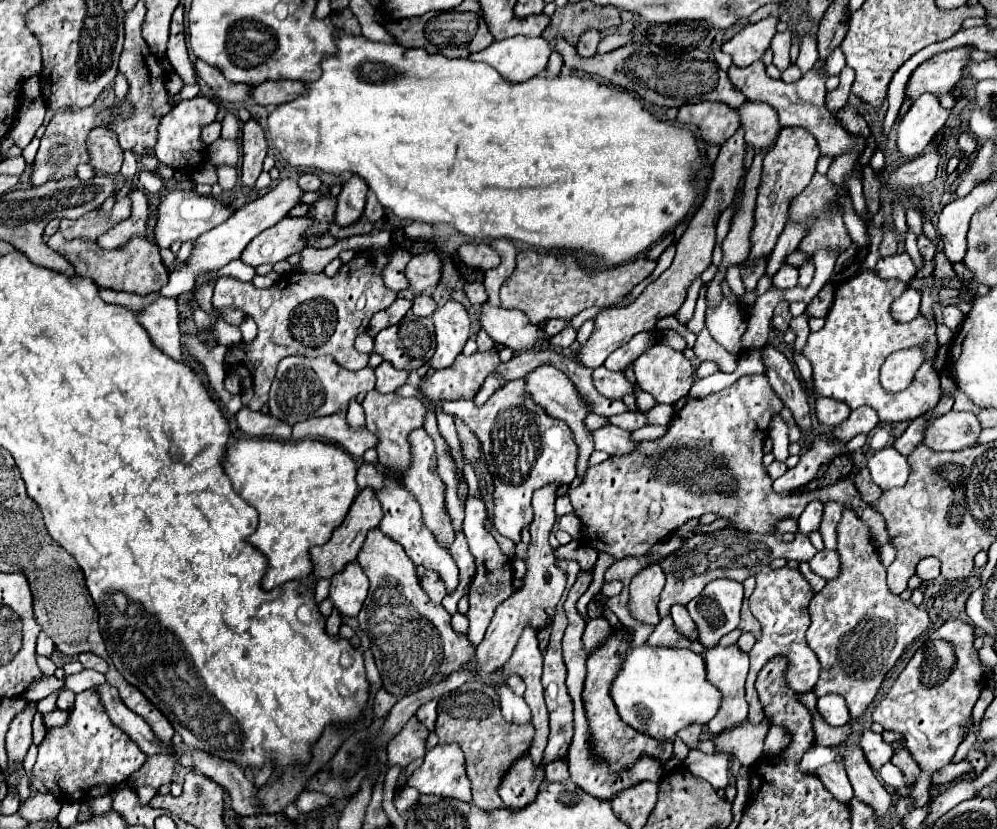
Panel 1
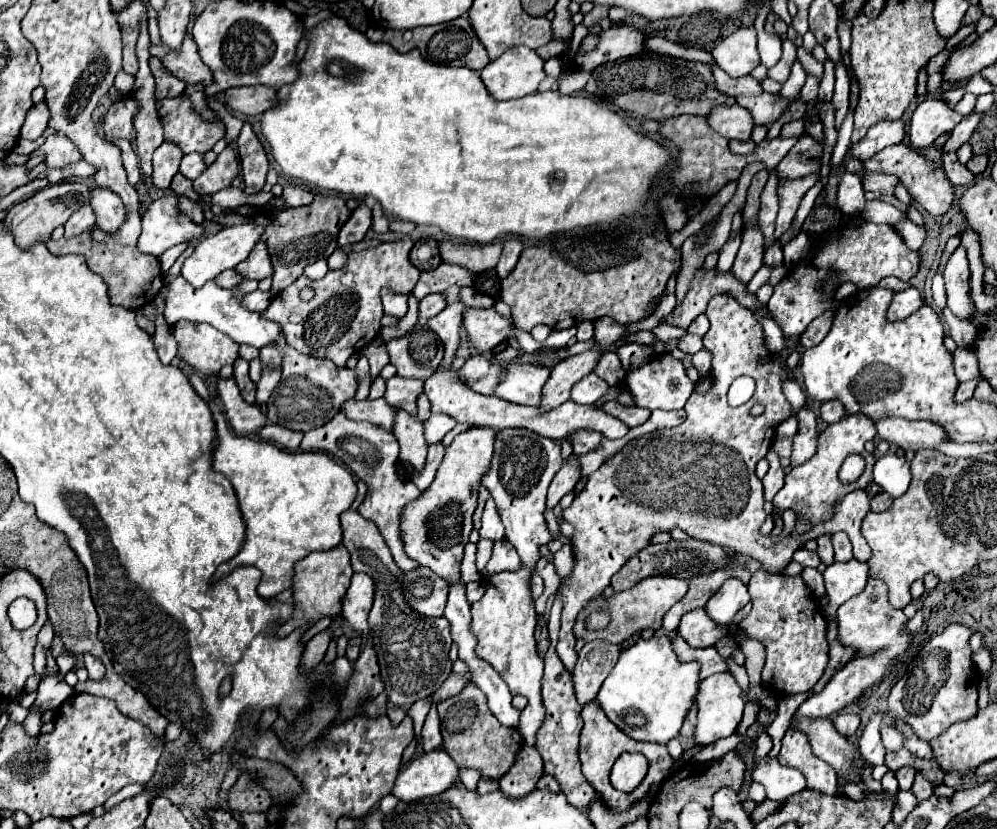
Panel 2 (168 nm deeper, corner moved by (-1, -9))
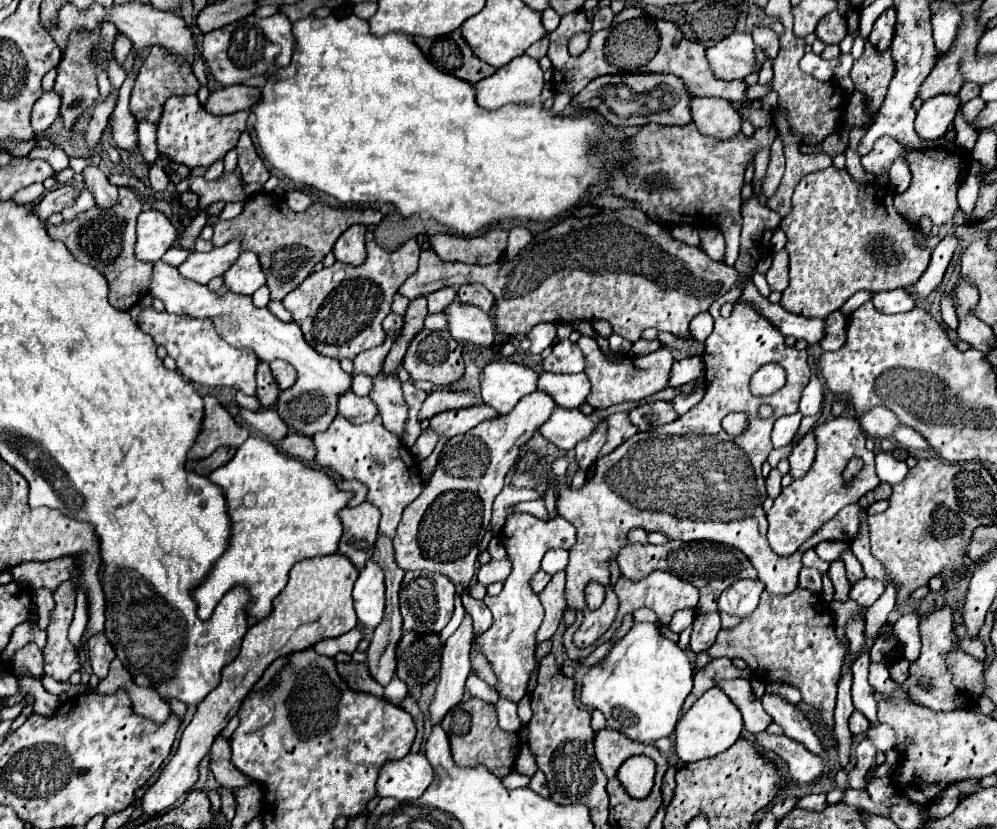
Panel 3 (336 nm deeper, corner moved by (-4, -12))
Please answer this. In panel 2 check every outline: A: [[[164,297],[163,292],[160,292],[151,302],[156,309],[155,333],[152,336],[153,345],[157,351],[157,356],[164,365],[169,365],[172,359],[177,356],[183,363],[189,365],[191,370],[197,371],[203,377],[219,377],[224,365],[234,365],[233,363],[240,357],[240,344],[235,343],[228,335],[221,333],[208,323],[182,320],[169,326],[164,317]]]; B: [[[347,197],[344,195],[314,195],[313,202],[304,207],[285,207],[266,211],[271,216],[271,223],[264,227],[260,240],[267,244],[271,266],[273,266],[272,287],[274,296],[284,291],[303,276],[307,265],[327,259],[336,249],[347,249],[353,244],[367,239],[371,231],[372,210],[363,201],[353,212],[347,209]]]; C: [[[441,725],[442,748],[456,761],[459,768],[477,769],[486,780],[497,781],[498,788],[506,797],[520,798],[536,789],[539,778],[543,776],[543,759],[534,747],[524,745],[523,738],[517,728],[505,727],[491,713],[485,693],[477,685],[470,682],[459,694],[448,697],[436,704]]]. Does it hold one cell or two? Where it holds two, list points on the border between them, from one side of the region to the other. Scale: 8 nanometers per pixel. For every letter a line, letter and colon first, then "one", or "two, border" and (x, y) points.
A: two, border (170, 326), (168, 332), (176, 342), (176, 355)
B: two, border (352, 212), (338, 230), (336, 241), (338, 247)
C: two, border (524, 745), (516, 753), (508, 771), (496, 780)

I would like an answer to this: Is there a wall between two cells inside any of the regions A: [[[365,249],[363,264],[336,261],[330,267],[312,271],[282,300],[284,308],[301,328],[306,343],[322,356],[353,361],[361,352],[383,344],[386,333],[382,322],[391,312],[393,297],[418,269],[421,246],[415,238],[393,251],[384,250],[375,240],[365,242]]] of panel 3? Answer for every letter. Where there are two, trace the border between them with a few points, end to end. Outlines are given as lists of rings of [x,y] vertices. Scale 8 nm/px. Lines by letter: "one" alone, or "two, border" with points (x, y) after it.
A: one

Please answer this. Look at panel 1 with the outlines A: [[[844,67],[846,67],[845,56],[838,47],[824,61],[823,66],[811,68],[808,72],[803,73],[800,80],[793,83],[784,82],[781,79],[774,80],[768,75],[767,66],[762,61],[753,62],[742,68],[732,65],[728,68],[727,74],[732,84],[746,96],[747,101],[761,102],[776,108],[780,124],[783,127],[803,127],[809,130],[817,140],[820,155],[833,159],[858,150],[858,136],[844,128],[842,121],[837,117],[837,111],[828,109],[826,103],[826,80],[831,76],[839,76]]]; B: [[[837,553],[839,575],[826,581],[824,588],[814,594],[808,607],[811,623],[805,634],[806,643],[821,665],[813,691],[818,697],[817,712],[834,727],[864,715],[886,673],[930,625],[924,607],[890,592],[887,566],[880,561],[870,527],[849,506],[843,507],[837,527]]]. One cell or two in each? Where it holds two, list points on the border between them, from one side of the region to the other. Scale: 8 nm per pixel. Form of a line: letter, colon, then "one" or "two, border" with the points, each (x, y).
A: one
B: two, border (818, 697), (831, 692), (840, 695), (851, 717)

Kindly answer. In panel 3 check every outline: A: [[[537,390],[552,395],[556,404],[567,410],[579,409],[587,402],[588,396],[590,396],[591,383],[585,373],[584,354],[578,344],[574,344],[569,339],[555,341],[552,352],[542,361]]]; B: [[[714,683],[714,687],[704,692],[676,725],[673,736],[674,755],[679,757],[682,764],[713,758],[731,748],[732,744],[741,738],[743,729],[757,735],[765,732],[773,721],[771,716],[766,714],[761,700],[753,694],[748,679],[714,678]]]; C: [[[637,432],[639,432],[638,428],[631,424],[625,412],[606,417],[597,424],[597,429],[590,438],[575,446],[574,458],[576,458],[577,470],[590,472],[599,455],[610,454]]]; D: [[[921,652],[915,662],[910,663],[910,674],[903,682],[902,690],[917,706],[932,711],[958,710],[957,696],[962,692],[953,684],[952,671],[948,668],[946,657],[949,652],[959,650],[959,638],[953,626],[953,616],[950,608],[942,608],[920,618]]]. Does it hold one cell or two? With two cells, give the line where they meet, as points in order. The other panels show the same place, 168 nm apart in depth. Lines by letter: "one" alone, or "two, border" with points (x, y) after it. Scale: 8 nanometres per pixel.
A: two, border (541, 370), (555, 373), (584, 372)
B: two, border (715, 685), (731, 699), (741, 714), (743, 728)
C: two, border (603, 420), (605, 431), (604, 440), (599, 451), (600, 454)
D: one

